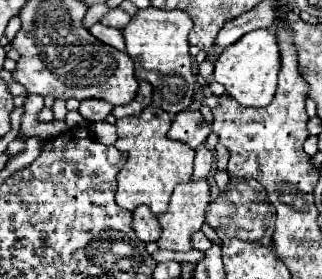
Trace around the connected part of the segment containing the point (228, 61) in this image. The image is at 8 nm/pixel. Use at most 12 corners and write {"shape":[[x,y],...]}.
{"shape":[[255,29],[215,61],[213,77],[245,107],[277,91],[279,45]]}

